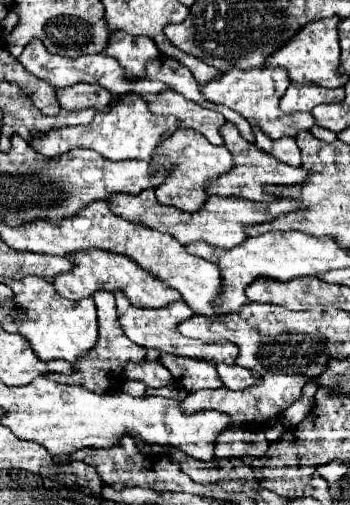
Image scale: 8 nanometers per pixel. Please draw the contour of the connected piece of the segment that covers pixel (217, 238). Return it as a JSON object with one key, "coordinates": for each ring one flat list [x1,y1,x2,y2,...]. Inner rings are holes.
{"coordinates":[[145,189,139,195,117,193,115,197,109,199,109,205,111,205,111,209,115,209,115,213,127,217,129,221,141,221,145,225,151,225,153,229,159,229,163,233,171,233,183,245,189,245,195,241,205,241,205,243,219,247,219,249,233,249,235,245,241,245,247,239,247,233,245,233,247,227,253,227,259,223,269,223,275,217,281,217,283,213,291,213,291,211,301,209,301,205,291,203,291,199,259,203,259,201,247,201,247,199,239,199,239,197,211,195,211,201,207,201,207,205,199,213,185,213,185,211,179,211,177,207,159,203,155,199,153,189]]}

